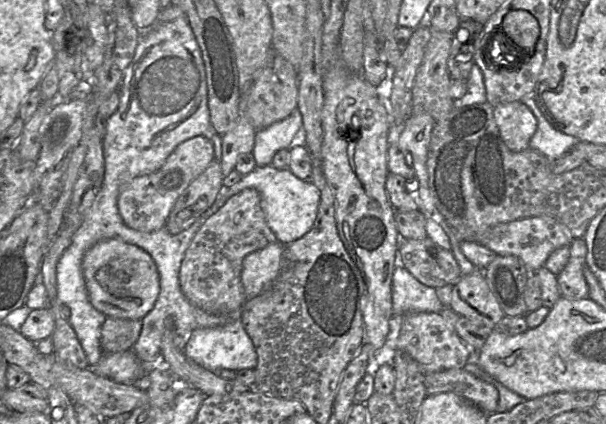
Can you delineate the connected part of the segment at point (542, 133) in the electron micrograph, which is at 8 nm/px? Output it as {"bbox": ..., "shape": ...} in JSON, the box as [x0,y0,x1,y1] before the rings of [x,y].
{"bbox":[521,93,579,161],"shape":[[[535,93],[525,95],[521,102],[524,103],[537,118],[537,128],[529,141],[529,148],[547,157],[550,161],[558,159],[569,152],[579,139],[556,130],[545,118],[539,109]]]}

